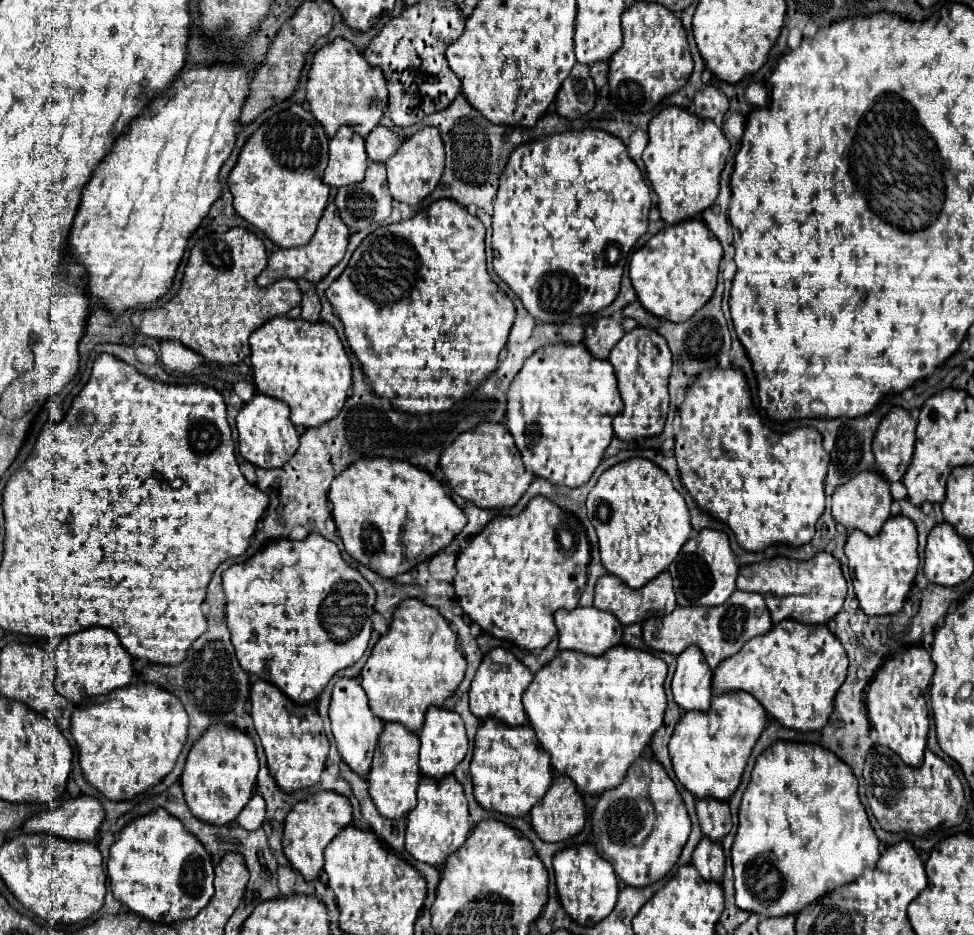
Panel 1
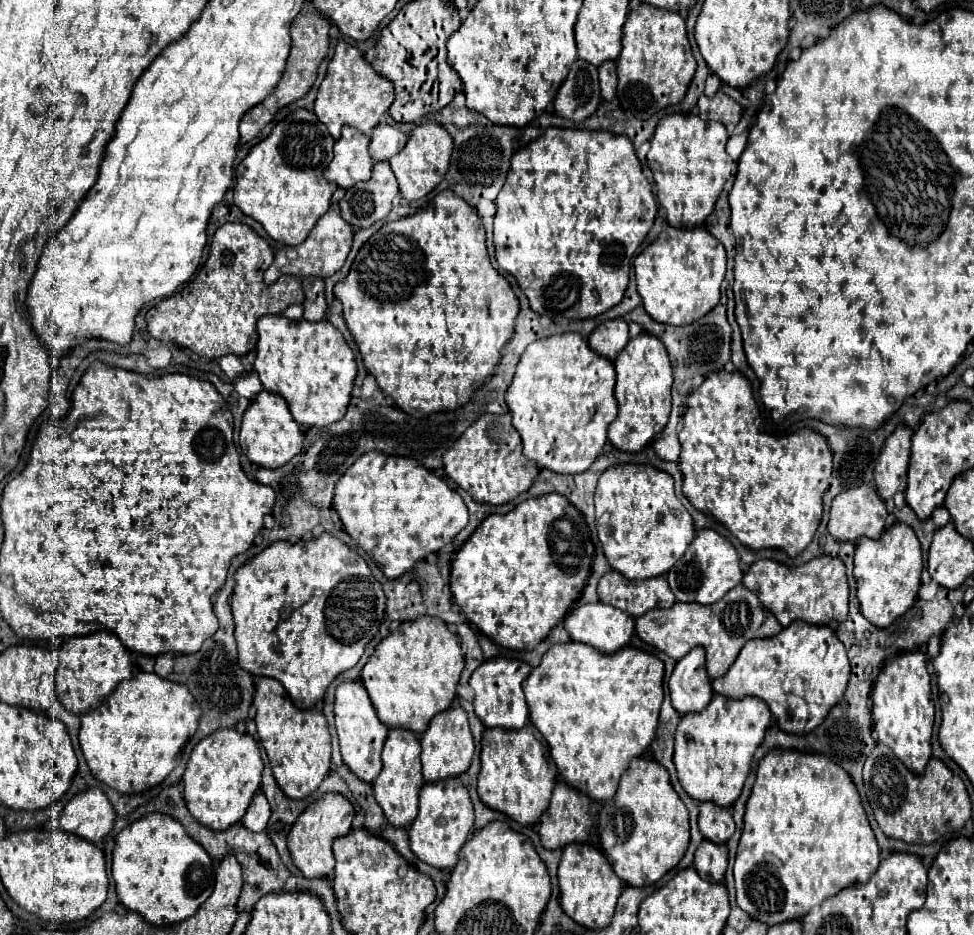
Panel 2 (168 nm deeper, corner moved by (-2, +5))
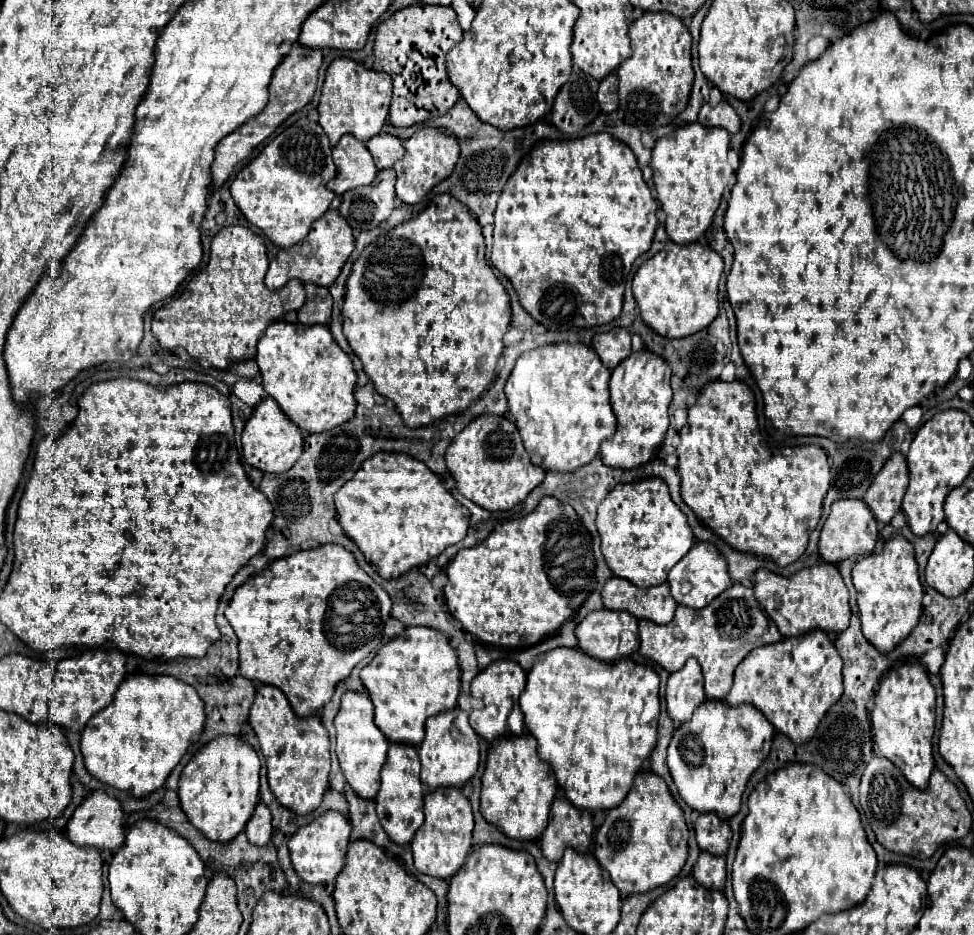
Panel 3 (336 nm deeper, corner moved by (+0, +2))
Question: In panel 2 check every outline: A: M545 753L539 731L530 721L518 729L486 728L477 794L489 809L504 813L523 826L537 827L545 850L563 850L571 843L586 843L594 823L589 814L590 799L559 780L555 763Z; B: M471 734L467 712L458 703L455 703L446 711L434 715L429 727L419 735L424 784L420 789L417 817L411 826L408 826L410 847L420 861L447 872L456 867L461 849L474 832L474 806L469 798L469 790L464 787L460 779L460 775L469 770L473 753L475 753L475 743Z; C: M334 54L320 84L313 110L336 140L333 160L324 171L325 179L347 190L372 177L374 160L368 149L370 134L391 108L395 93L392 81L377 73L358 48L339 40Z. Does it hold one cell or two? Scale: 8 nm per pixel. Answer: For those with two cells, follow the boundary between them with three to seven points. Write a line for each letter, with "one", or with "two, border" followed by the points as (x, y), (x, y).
A: two, border (559, 780), (552, 788), (548, 806), (539, 817), (537, 826)
B: two, border (459, 777), (446, 777), (438, 781), (424, 782)
C: two, border (369, 136), (353, 126), (345, 125), (341, 129), (341, 134), (337, 140)

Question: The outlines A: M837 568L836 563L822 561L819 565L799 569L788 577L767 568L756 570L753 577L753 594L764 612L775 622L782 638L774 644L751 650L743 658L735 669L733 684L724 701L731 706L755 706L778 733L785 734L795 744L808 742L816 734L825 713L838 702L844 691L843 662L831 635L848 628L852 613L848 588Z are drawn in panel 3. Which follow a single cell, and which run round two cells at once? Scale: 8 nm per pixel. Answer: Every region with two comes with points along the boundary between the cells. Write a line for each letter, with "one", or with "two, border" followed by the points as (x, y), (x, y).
A: two, border (831, 634), (822, 629), (811, 629), (794, 636), (782, 637)

